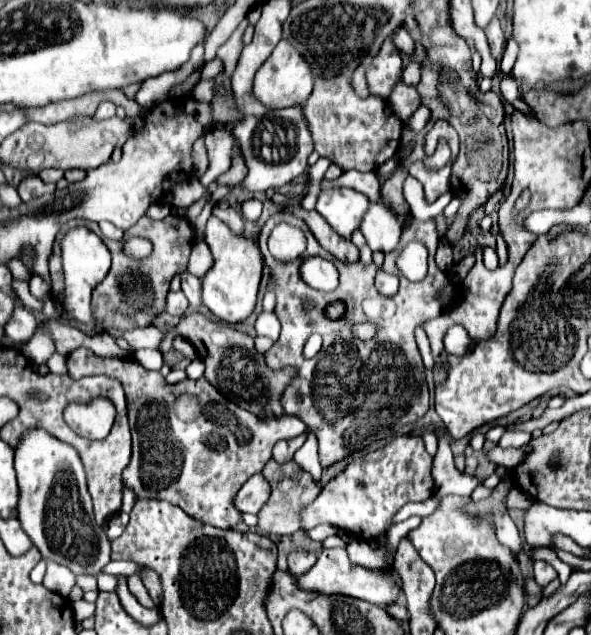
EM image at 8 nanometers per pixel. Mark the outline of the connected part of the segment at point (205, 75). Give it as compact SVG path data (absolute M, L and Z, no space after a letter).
M215 57L215 59L207 61L207 63L203 65L203 69L201 69L201 77L199 77L199 81L213 79L217 73L221 73L221 69L223 69L223 61L221 61L219 57Z

